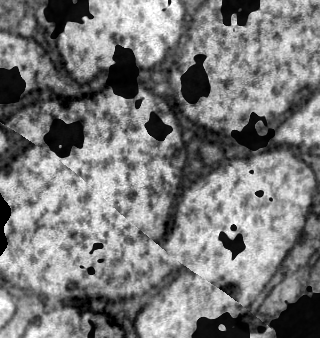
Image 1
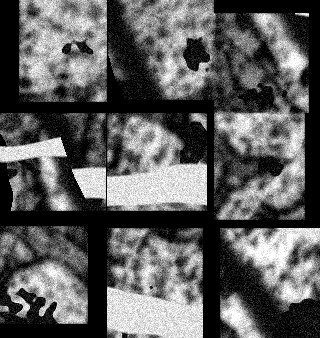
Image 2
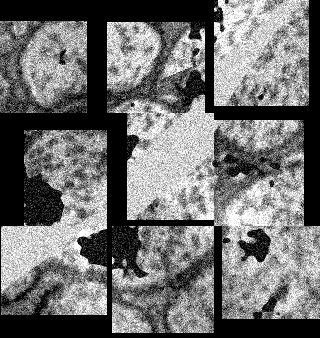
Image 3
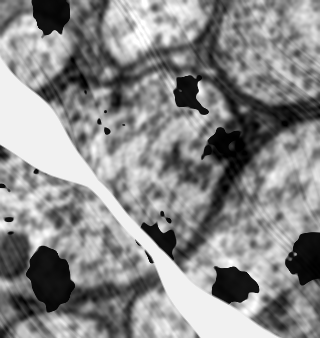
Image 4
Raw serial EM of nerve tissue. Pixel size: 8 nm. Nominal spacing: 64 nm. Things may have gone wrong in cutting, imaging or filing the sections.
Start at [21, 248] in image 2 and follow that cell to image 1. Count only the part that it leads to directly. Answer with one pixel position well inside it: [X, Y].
[28, 27]

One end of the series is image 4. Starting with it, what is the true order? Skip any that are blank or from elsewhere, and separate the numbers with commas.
4, 3, 1, 2

